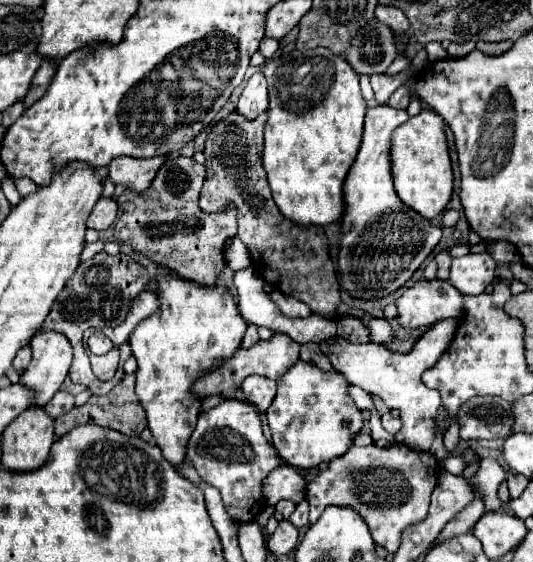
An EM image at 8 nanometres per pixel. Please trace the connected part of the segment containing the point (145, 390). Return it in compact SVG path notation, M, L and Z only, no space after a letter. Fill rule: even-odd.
M175 272L157 274L159 312L141 320L129 336L129 346L137 358L137 396L147 412L149 430L157 446L171 464L185 460L189 436L199 414L199 400L191 394L191 384L211 370L211 366L229 360L241 346L247 322L237 310L231 290L225 284L205 286L183 280Z

